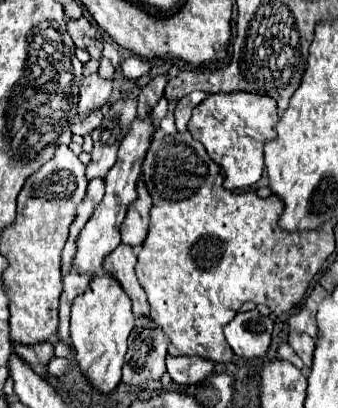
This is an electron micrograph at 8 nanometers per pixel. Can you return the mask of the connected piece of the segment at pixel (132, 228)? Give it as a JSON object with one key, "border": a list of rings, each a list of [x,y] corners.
{"border":[[[142,177],[136,185],[136,191],[138,191],[138,199],[128,207],[128,213],[122,223],[122,231],[120,231],[122,241],[132,247],[144,243],[146,233],[148,233],[148,223],[150,223],[150,209],[152,209],[152,197]]]}

